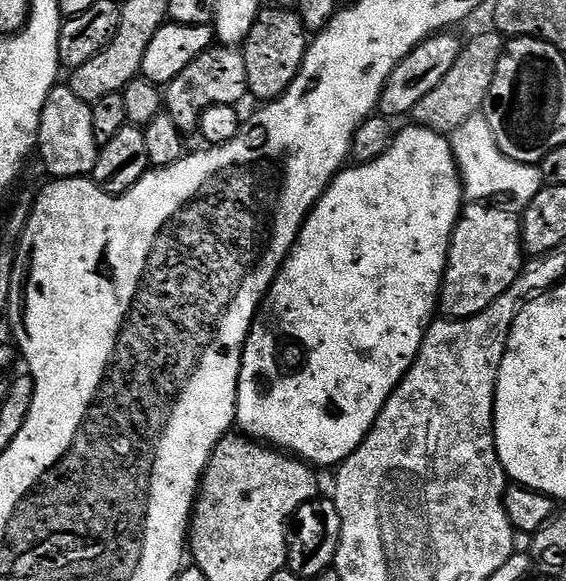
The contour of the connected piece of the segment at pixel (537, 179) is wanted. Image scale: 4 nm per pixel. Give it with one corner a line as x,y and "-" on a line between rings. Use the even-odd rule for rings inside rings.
482,112
474,113
461,127
457,127
455,132
450,134
451,150
455,156
455,162
459,164
459,176
463,178
463,192
472,202
483,203
488,199
499,199
495,197
516,197
520,203
526,203
537,195
537,191
543,188
543,177
539,174
538,165
526,165
517,163
509,159
497,147
497,139
493,139
493,131
489,127
486,116

